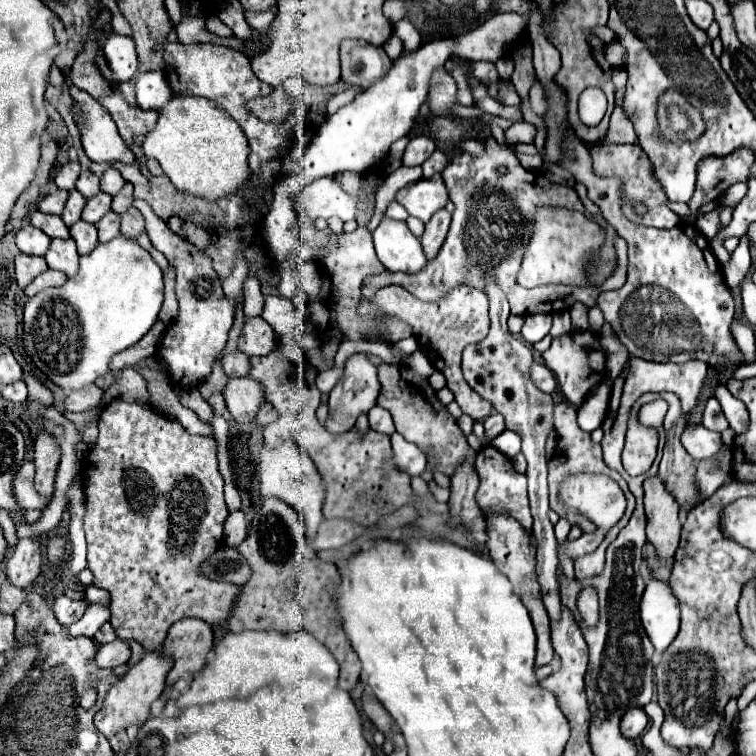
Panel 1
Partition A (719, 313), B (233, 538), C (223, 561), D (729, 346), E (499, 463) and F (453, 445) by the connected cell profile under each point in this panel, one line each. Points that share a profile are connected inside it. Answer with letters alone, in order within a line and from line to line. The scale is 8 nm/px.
A D
B
C
E
F

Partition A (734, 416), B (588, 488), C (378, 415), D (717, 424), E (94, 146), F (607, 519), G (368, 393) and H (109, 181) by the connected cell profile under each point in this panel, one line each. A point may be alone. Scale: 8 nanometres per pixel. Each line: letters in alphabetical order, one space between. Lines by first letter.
A
B F
C
D
E
G
H

